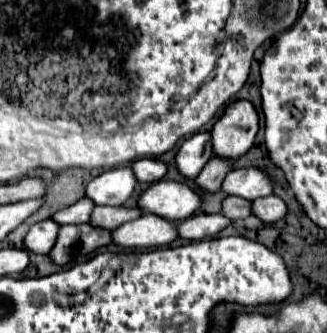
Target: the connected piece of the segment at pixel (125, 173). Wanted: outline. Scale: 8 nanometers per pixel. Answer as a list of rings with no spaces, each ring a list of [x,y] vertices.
[[[130,166],[122,168],[112,168],[96,176],[88,186],[86,186],[86,196],[94,200],[94,204],[110,204],[110,206],[120,206],[124,204],[136,190],[138,180],[132,172]]]

